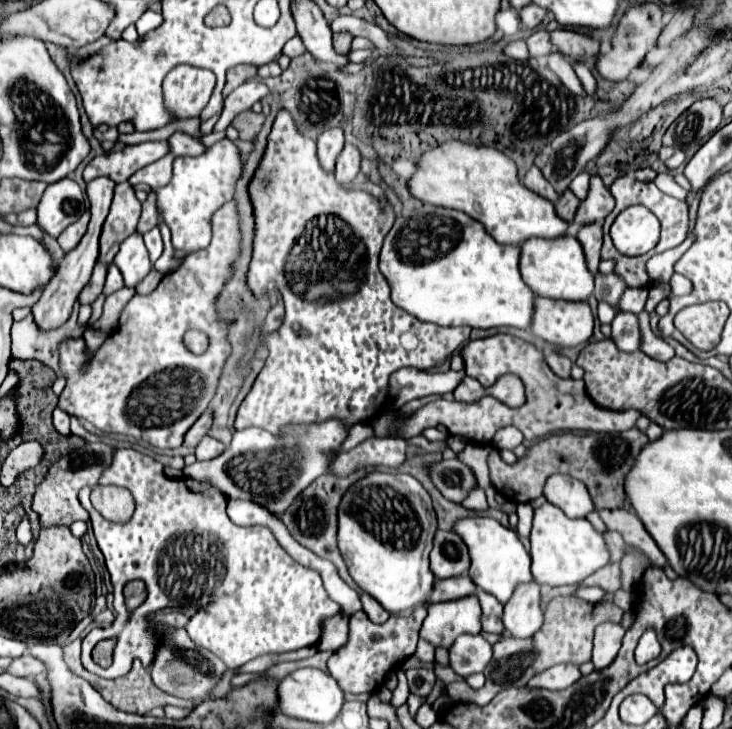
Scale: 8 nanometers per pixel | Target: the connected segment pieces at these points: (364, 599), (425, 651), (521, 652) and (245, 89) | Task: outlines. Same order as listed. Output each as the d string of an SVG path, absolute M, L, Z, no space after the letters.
M363 593L363 595L361 595L361 603L363 603L363 611L367 613L367 617L369 617L373 623L383 623L383 621L389 617L389 611L385 611L371 595Z
M419 641L417 651L415 651L415 657L417 657L419 661L423 661L423 663L433 663L433 659L435 659L435 649L433 649L433 645L429 645L427 641Z
M553 597L547 603L545 609L545 623L543 629L531 637L531 639L501 639L493 645L493 659L489 667L485 667L487 683L483 689L471 689L467 683L451 683L447 687L447 695L453 697L453 701L459 703L475 703L475 705L487 705L493 695L507 687L525 687L527 681L559 663L571 663L571 665L583 665L591 661L591 649L593 649L593 631L599 623L611 619L621 621L623 611L619 607L607 605L607 603L587 603L575 597Z
M245 81L243 85L239 85L225 99L225 109L223 109L223 113L221 113L221 117L219 117L213 131L224 131L237 113L241 113L245 109L251 109L251 105L257 103L265 95L269 95L269 89L261 81Z

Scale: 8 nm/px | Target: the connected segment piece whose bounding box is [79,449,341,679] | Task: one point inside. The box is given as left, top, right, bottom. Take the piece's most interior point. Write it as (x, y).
(179, 533)

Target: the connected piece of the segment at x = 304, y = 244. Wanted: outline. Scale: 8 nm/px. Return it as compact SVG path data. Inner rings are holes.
M279 109L275 115L263 159L255 169L247 191L255 219L247 287L251 293L255 293L255 297L261 297L267 291L267 279L273 279L285 301L285 319L281 327L267 337L269 357L247 397L239 405L233 423L237 431L261 427L283 439L283 429L287 425L311 425L327 419L337 419L343 425L367 423L381 407L381 395L387 397L391 373L403 367L423 371L437 367L469 339L469 327L441 327L435 323L423 323L391 301L389 281L381 277L379 271L379 251L385 235L395 223L393 207L385 205L383 209L381 201L371 193L353 189L351 185L339 185L335 175L321 167L315 141L301 135L295 119L285 109ZM405 331L419 339L417 349L407 351L401 345L401 333Z

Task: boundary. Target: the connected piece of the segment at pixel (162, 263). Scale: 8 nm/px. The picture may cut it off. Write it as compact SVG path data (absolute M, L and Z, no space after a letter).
M161 221L157 227L161 229L161 235L163 235L164 249L160 258L155 262L154 268L165 275L179 267L179 259L175 257L175 249L171 245L171 233L169 233L167 223Z

